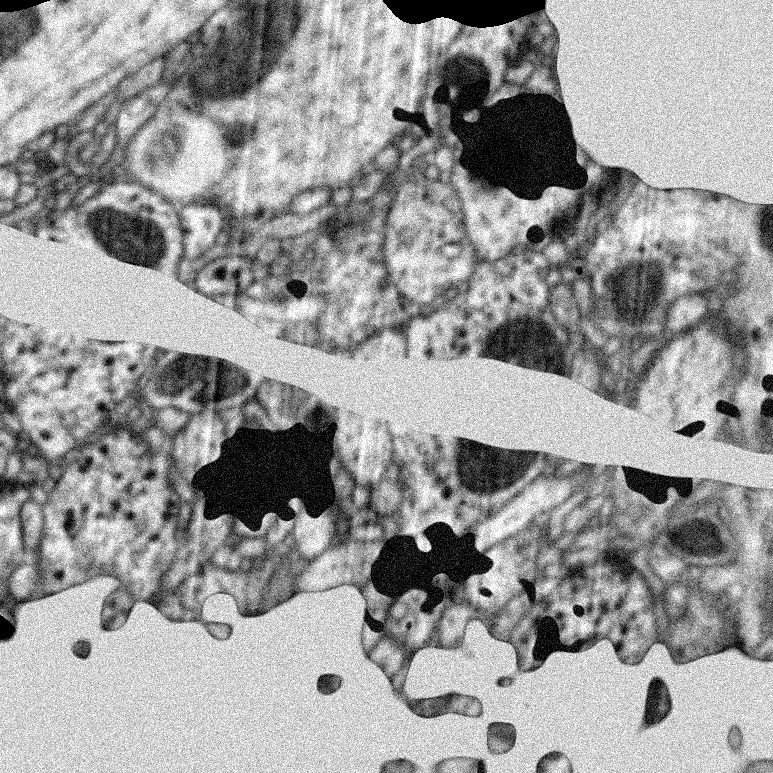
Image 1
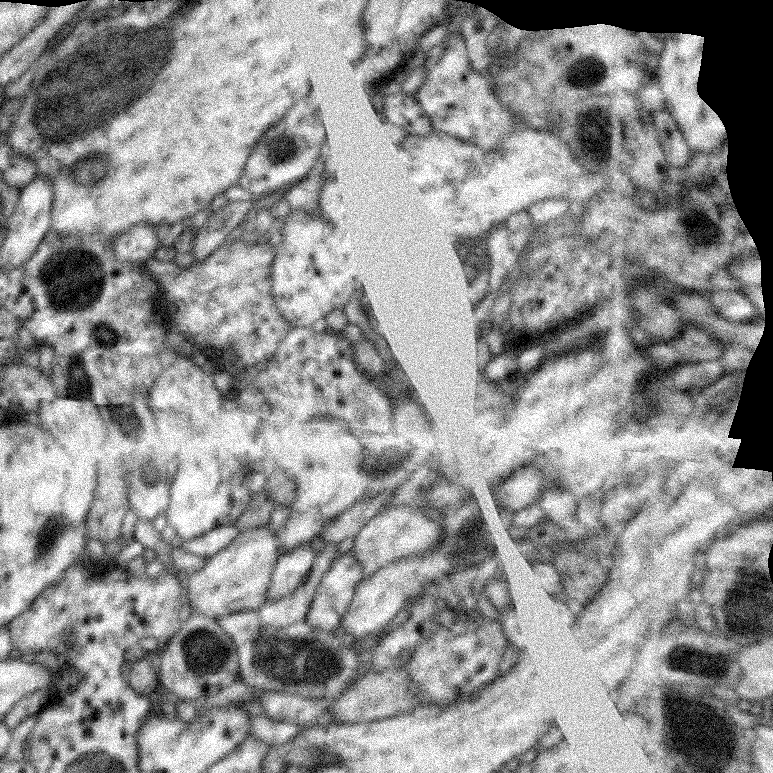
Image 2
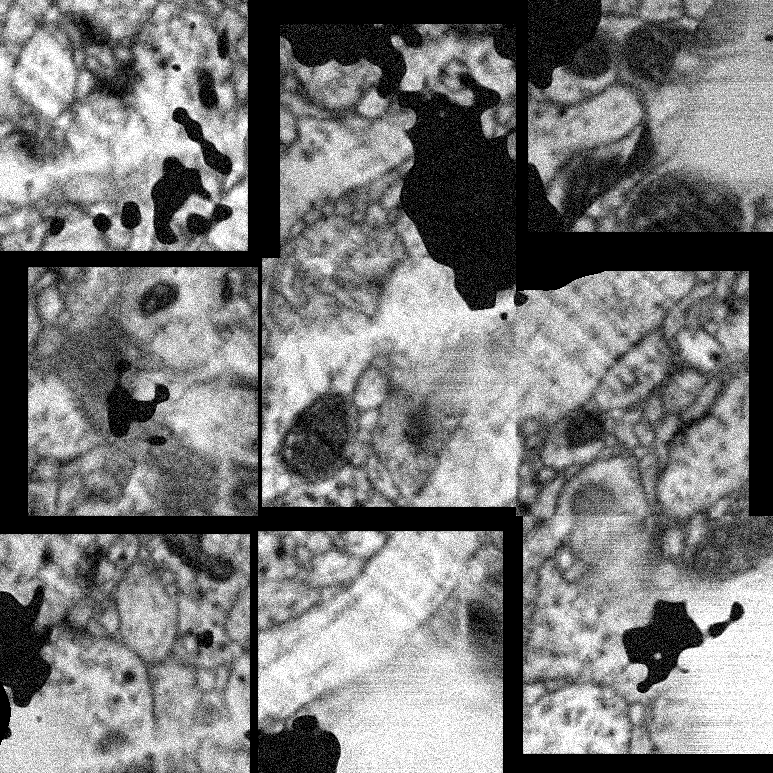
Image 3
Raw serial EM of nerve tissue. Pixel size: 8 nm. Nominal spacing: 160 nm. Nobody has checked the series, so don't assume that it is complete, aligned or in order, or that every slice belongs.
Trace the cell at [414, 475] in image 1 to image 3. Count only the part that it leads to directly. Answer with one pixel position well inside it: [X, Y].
[183, 82]

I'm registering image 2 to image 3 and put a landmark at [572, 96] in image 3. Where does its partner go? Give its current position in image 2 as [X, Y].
[197, 696]

